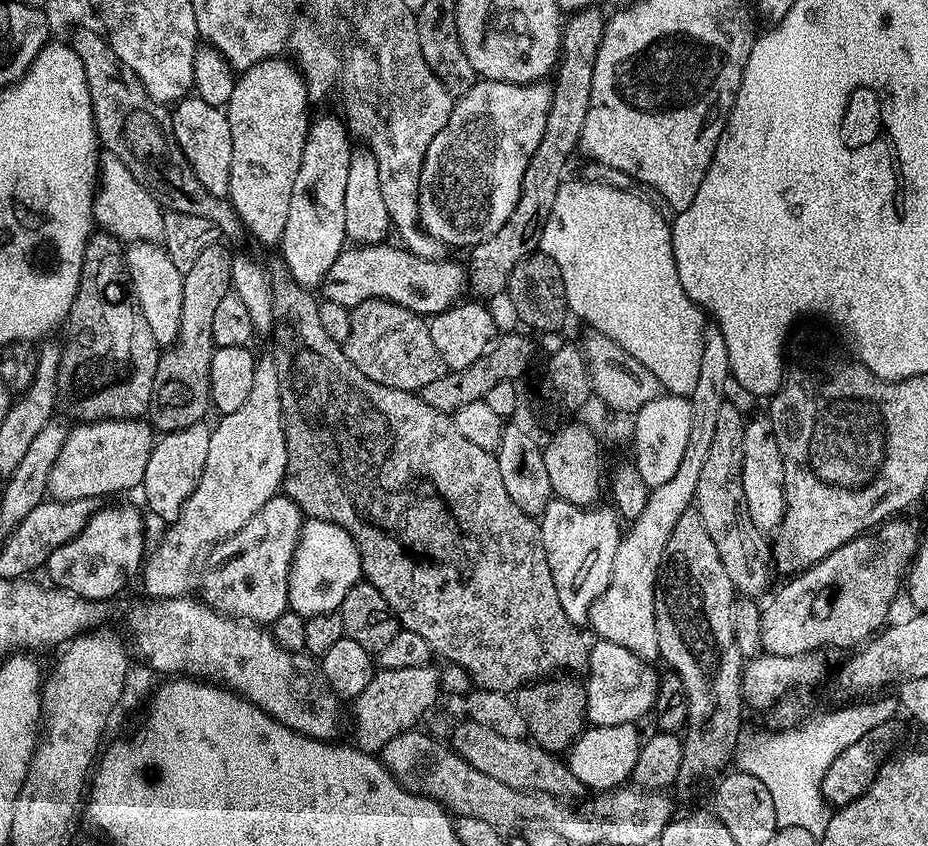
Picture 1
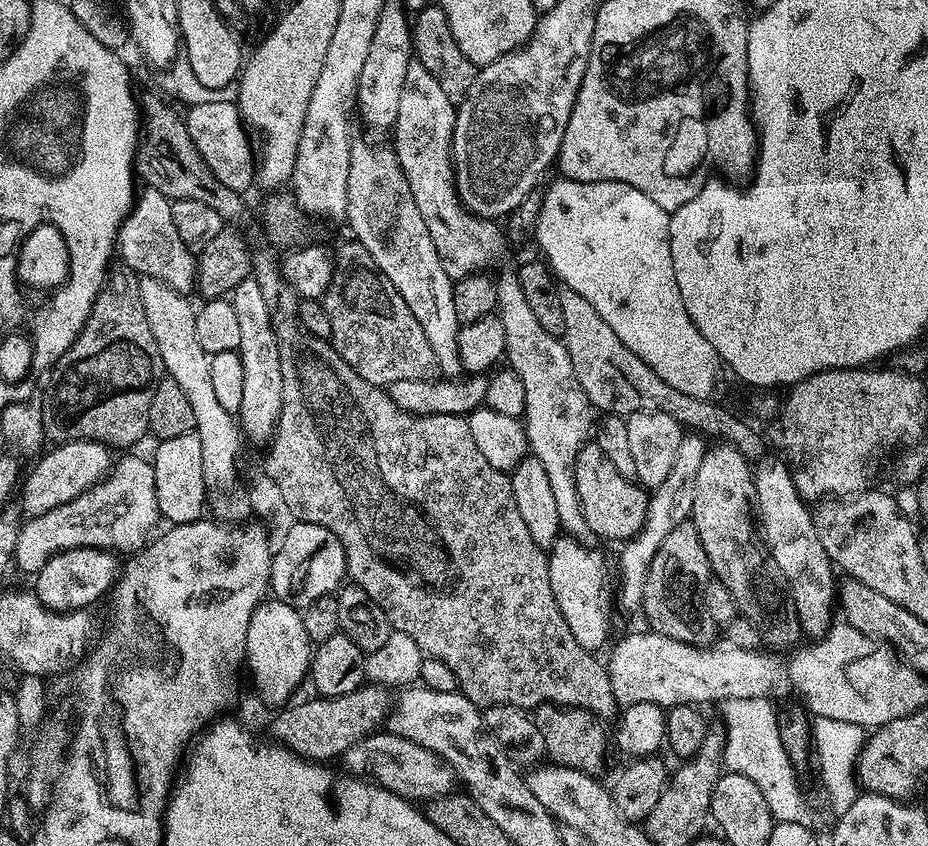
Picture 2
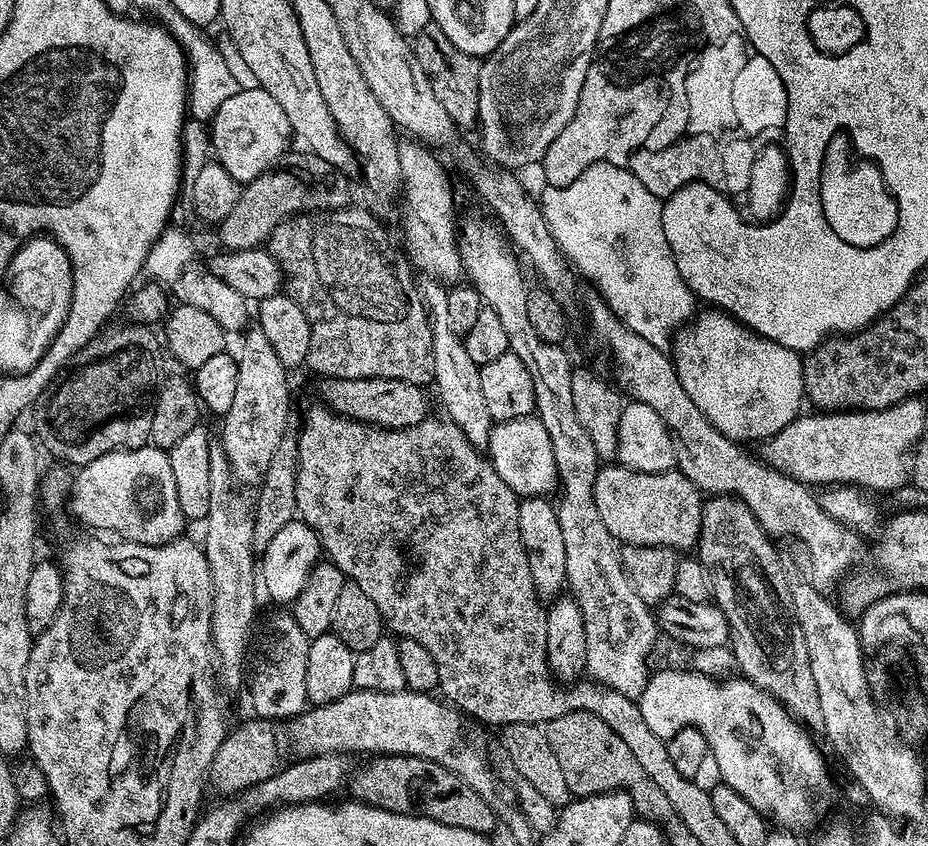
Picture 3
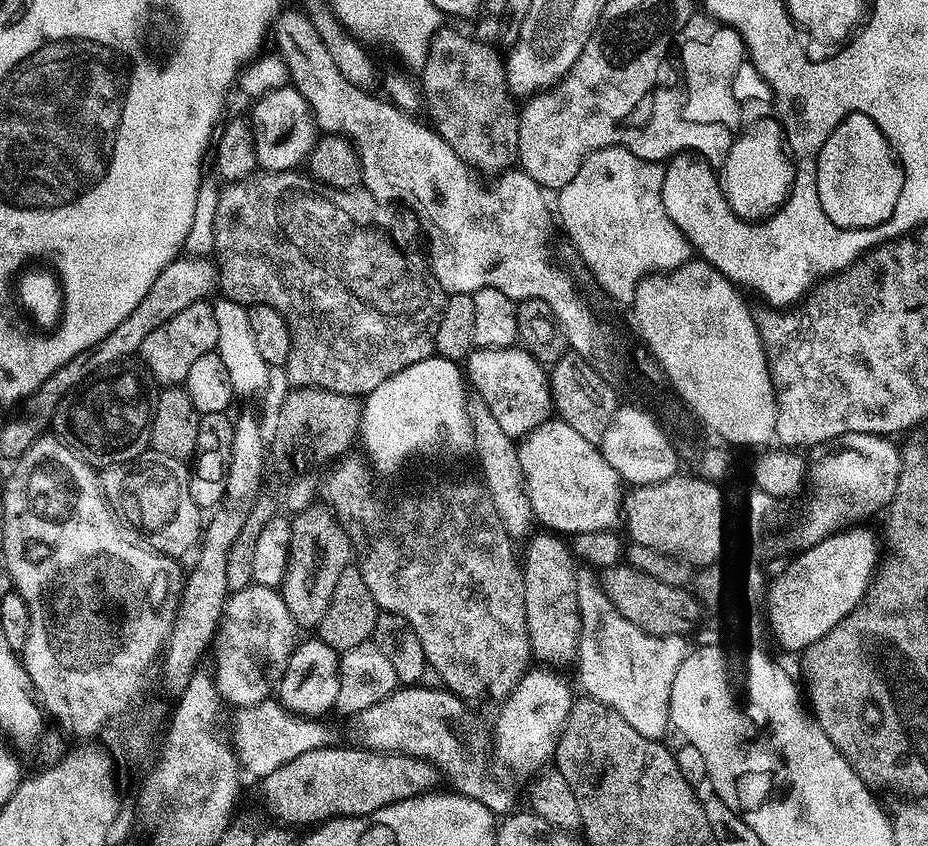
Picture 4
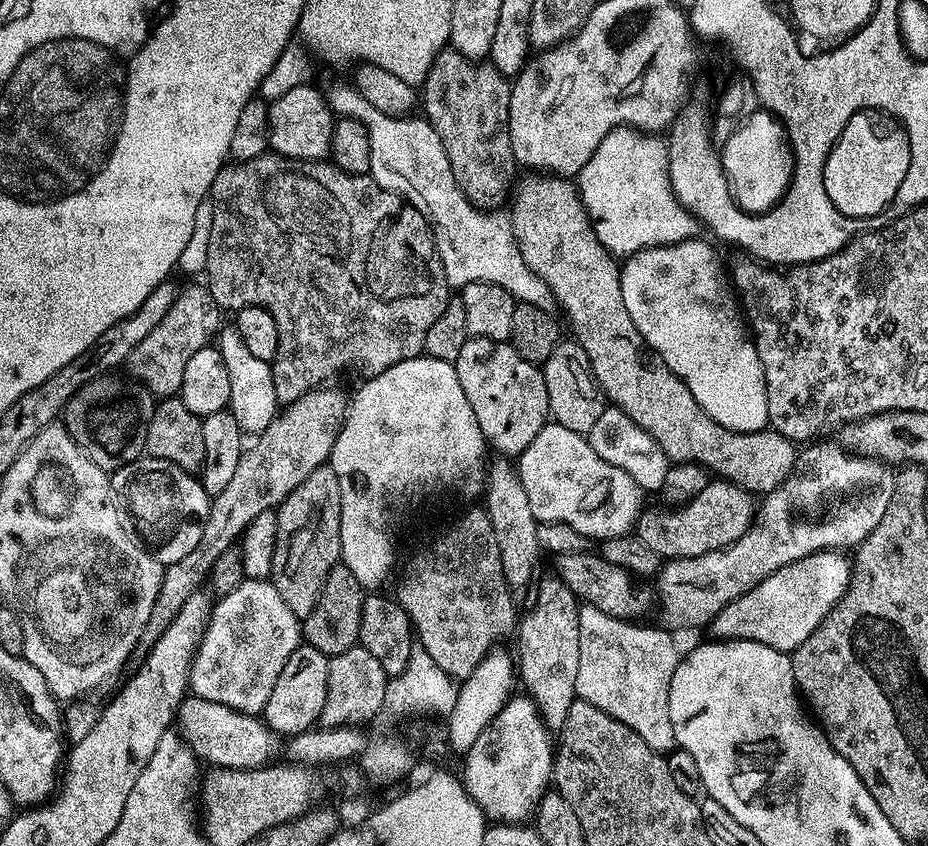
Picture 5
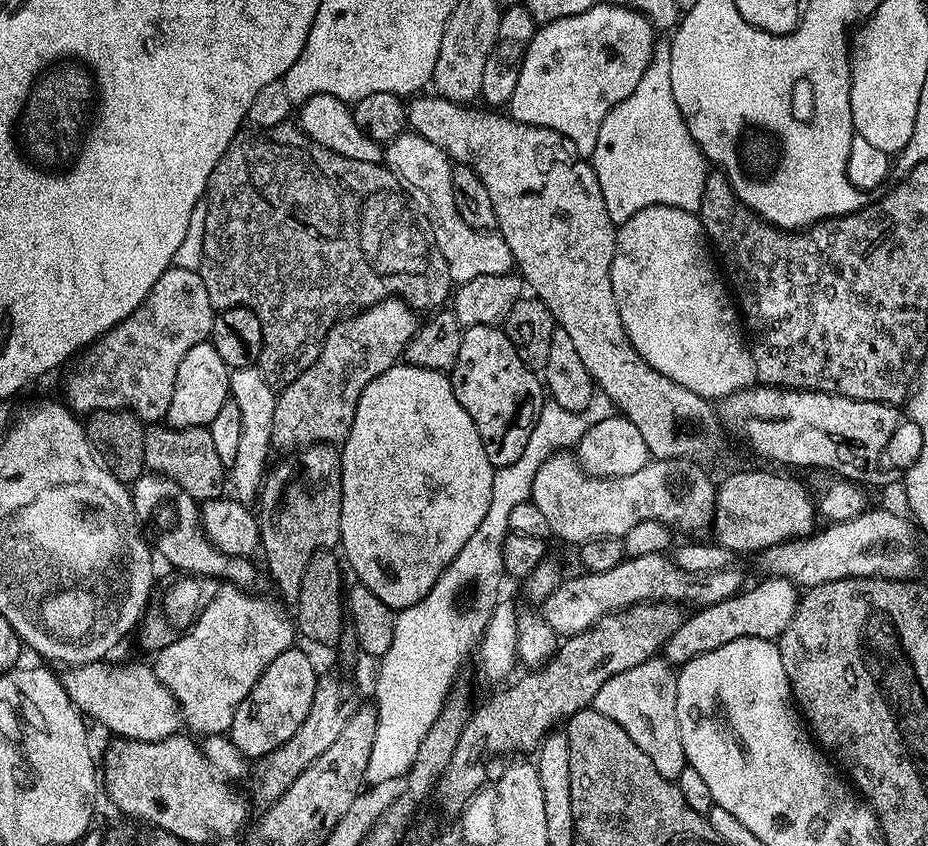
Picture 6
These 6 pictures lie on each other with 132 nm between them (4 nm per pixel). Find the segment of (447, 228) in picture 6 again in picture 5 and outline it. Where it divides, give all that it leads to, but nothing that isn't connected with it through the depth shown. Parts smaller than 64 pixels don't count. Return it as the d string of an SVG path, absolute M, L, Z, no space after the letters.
M352 86L336 88L332 93L329 91L326 99L337 117L355 118L367 125L370 138L368 172L376 179L378 186L391 192L399 192L411 207L418 209L428 219L428 224L432 227L432 237L448 279L449 289L459 290L470 282L490 282L494 286L502 286L502 290L506 290L521 304L533 304L538 306L538 310L549 310L553 303L550 290L546 282L542 282L542 278L538 278L538 274L534 274L526 266L512 229L511 219L500 210L482 212L479 208L472 207L472 203L465 198L462 190L457 186L454 170L450 170L450 158L446 158L446 150L434 126L428 123L427 119L416 120L417 118L412 116L382 114L374 110L374 106L370 106L370 102L366 102L366 98L362 98L362 94Z

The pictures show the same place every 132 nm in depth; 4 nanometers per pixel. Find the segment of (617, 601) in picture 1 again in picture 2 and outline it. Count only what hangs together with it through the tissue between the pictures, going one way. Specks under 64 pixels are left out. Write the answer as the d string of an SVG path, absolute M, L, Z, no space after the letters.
M685 431L678 442L678 455L674 458L674 466L670 466L670 474L662 486L658 486L648 497L648 513L644 525L630 539L623 541L620 552L620 604L628 612L639 613L644 603L644 587L646 574L650 570L650 562L654 562L654 554L658 554L658 546L674 526L685 523L692 515L694 506L694 477L698 474L702 458L709 445L701 433Z

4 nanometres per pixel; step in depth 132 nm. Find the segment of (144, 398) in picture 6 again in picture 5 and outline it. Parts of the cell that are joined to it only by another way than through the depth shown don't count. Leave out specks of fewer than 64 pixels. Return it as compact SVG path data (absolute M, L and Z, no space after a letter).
M203 283L192 284L175 293L172 305L166 315L128 356L126 361L127 375L139 382L156 398L172 398L179 393L182 377L186 375L186 362L198 354L198 350L209 347L222 327L222 309L216 305Z

